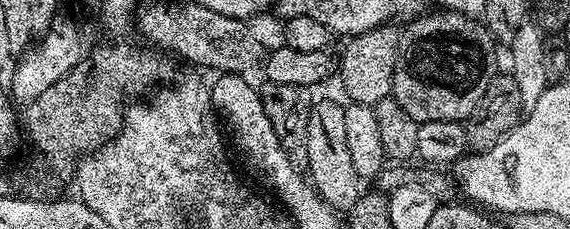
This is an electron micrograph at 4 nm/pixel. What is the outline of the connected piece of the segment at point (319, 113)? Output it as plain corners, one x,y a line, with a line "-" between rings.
322,100
313,105
308,122
308,179
314,191
335,210
349,210
364,191
363,181
352,166
348,142
344,138
344,107
334,100

